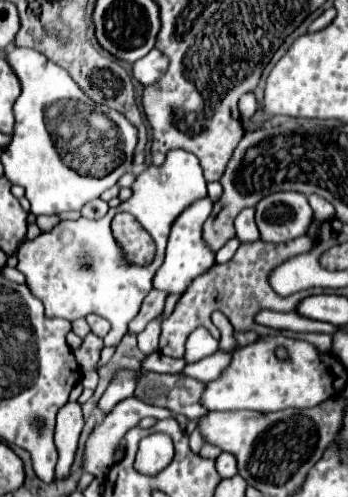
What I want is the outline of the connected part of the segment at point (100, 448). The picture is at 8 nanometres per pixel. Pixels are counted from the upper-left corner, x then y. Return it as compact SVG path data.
M133 395L133 397L127 397L127 399L123 399L123 401L119 401L119 403L105 415L105 419L101 421L101 425L97 425L97 427L91 431L91 435L89 435L87 443L85 443L81 469L93 474L97 479L105 479L107 473L111 469L111 465L115 463L113 455L115 455L117 447L121 445L121 441L123 441L123 437L125 437L125 433L127 433L129 429L137 427L139 421L141 421L143 417L165 419L165 417L171 417L171 415L173 415L171 411L161 409L161 407L151 407L151 405L143 403L141 399L137 399L135 395Z

